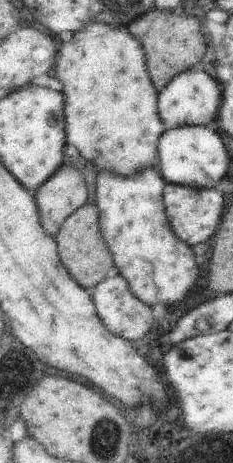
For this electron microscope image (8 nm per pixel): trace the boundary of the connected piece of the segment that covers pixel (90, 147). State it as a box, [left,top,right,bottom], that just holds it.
[56,24,167,178]

